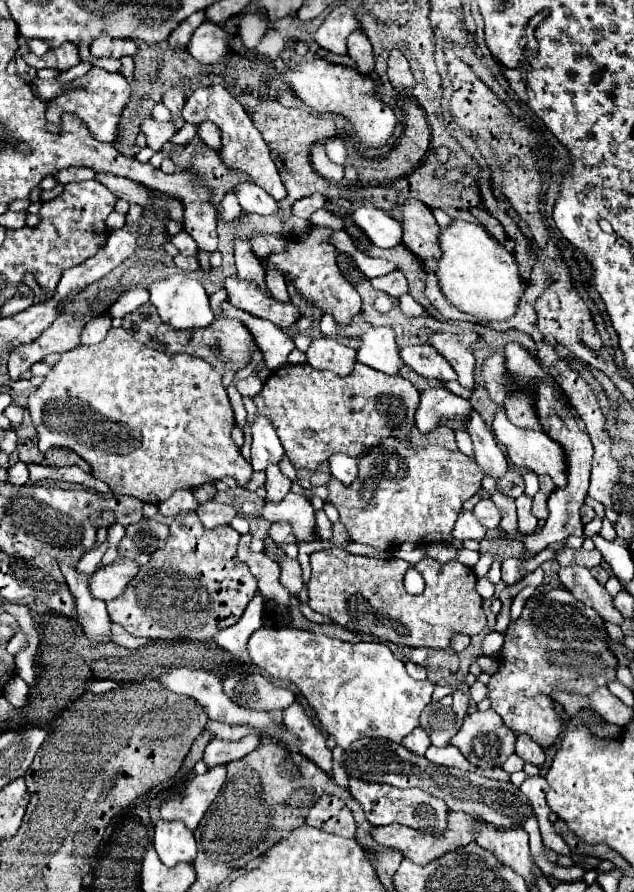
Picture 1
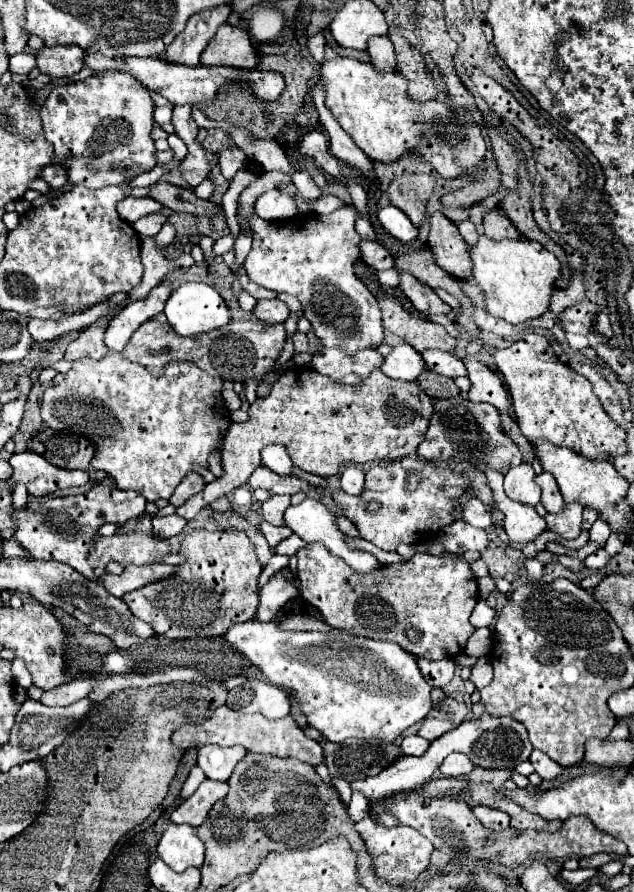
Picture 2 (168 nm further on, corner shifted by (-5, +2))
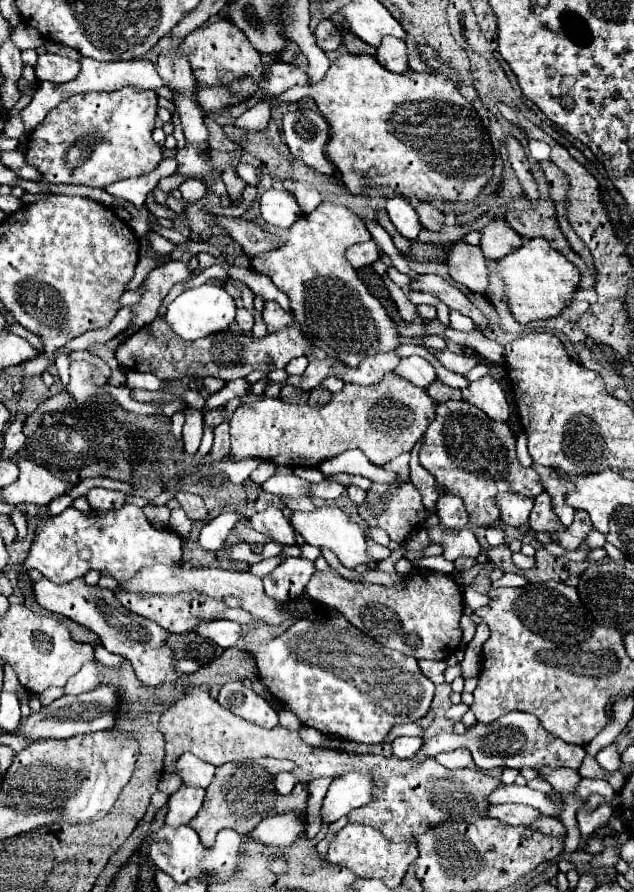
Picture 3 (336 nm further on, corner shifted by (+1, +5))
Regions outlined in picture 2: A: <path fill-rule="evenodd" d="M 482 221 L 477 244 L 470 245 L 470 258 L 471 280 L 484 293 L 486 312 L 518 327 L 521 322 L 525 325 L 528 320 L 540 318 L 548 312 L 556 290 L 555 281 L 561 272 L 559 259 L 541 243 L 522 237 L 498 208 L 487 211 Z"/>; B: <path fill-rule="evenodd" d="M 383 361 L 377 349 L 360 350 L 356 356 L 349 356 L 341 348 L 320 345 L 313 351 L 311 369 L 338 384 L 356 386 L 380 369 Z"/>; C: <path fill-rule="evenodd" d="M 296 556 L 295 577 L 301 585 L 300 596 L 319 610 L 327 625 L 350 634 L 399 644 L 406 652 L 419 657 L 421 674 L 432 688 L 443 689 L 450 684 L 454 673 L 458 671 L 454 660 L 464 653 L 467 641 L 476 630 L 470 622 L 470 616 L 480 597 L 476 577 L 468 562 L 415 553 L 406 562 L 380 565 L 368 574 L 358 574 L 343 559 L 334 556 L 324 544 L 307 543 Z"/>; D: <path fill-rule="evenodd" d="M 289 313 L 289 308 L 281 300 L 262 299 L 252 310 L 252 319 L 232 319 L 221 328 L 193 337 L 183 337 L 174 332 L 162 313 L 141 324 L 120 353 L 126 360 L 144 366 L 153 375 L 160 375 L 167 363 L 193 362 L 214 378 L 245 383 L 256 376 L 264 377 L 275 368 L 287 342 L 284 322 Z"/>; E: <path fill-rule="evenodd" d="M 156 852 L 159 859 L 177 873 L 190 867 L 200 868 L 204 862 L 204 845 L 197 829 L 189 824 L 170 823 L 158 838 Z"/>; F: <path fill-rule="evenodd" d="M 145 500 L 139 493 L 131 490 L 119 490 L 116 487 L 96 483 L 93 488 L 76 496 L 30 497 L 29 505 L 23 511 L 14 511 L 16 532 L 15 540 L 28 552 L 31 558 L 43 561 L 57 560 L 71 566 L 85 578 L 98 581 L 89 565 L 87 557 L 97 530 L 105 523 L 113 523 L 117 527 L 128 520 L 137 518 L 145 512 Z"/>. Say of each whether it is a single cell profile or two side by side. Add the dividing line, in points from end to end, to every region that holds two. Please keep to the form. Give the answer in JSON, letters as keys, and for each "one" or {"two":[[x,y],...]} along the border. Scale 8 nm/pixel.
{"A":{"two":[[481,233],[495,240],[519,239],[521,236]]},"B":"one","C":{"two":[[419,657],[426,657],[432,660],[454,659]]},"D":{"two":[[252,318],[257,318],[268,324],[283,324]]},"E":"one","F":"one"}

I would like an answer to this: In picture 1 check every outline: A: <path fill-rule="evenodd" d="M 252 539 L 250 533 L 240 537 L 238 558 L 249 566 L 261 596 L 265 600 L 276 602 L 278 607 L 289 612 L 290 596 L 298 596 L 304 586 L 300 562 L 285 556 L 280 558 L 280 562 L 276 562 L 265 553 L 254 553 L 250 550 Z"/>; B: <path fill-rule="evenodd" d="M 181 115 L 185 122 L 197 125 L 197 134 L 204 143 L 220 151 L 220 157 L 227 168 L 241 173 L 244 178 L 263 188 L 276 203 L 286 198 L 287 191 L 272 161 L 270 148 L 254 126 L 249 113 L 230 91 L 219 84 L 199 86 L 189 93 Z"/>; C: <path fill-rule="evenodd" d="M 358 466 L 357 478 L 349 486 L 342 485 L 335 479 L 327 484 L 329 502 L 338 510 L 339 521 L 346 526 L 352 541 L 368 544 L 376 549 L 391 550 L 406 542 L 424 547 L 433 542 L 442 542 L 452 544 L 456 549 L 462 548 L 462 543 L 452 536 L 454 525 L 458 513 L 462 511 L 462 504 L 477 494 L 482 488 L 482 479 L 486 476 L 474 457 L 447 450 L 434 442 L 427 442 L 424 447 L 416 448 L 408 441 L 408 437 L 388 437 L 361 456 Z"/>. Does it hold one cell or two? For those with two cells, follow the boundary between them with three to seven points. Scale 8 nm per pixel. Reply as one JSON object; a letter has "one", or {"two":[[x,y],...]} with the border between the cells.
{"A":{"two":[[279,562],[280,582],[291,594]]},"B":{"two":[[197,125],[202,121],[208,120],[220,130],[220,150]]},"C":"one"}

